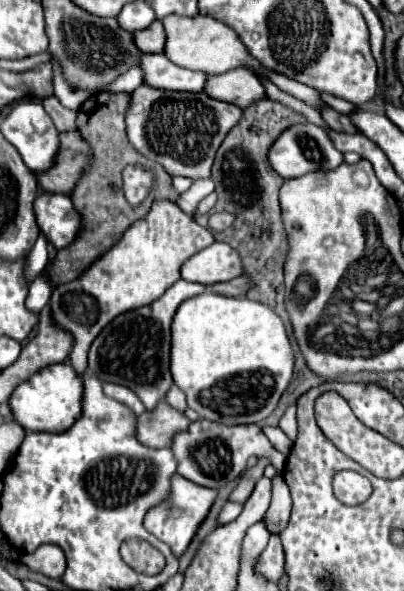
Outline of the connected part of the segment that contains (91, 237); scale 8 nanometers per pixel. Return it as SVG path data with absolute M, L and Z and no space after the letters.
M98 92L92 98L88 98L78 110L76 128L82 134L82 138L90 142L90 148L92 148L90 166L82 170L82 178L76 182L74 190L70 192L70 200L74 202L74 208L82 216L82 228L70 246L56 250L56 258L46 268L46 276L52 286L66 284L78 278L86 270L86 266L90 266L94 258L98 258L98 254L104 254L134 220L146 216L146 212L150 210L150 206L140 204L134 208L134 218L132 218L132 204L124 198L124 192L122 192L122 170L128 166L128 162L142 164L144 168L152 170L154 178L160 180L160 198L166 198L172 202L176 202L178 198L178 194L170 188L170 176L164 172L164 168L160 168L156 162L150 162L148 158L144 158L130 146L124 130L124 114L126 114L128 100L130 100L130 94Z

